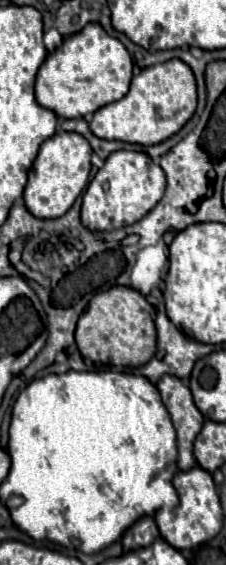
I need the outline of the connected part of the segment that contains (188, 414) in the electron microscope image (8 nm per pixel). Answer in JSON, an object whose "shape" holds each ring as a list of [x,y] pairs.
{"shape":[[[170,374],[162,376],[156,388],[162,394],[164,406],[170,412],[176,434],[178,434],[178,468],[190,470],[196,466],[192,444],[204,424],[204,416],[194,406],[190,388],[184,386],[182,380],[178,380],[176,376],[170,376]]]}

